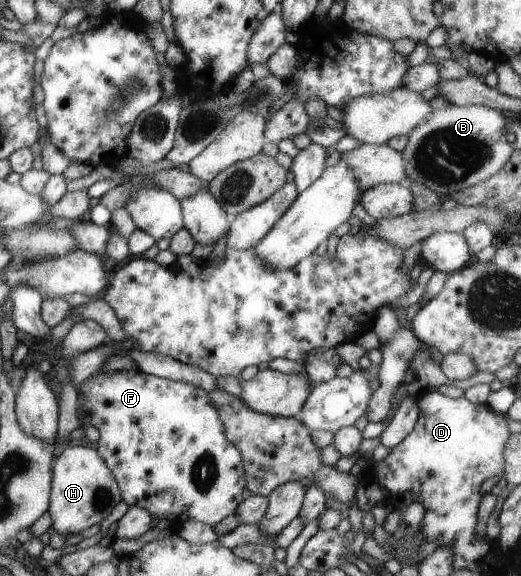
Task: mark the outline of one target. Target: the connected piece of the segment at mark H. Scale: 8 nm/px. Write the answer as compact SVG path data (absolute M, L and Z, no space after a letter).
M68 446L55 458L47 510L52 517L52 527L62 536L68 538L92 525L108 522L113 519L112 511L121 501L118 481L98 450Z

